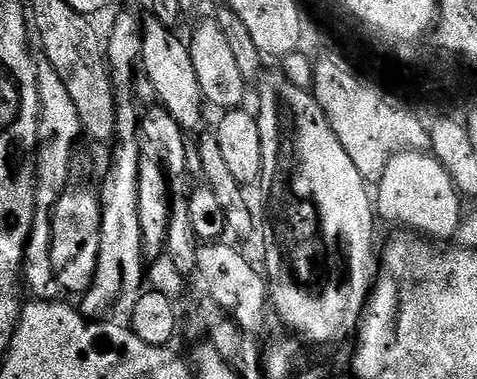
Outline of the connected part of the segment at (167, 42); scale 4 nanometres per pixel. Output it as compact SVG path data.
M148 18L142 24L142 54L139 67L142 69L143 79L154 86L154 94L159 107L170 110L174 122L185 134L199 133L204 124L204 108L206 101L202 90L198 86L198 76L194 74L194 64L190 58L188 45L176 37L177 33L170 28L164 28L162 22L155 18Z

